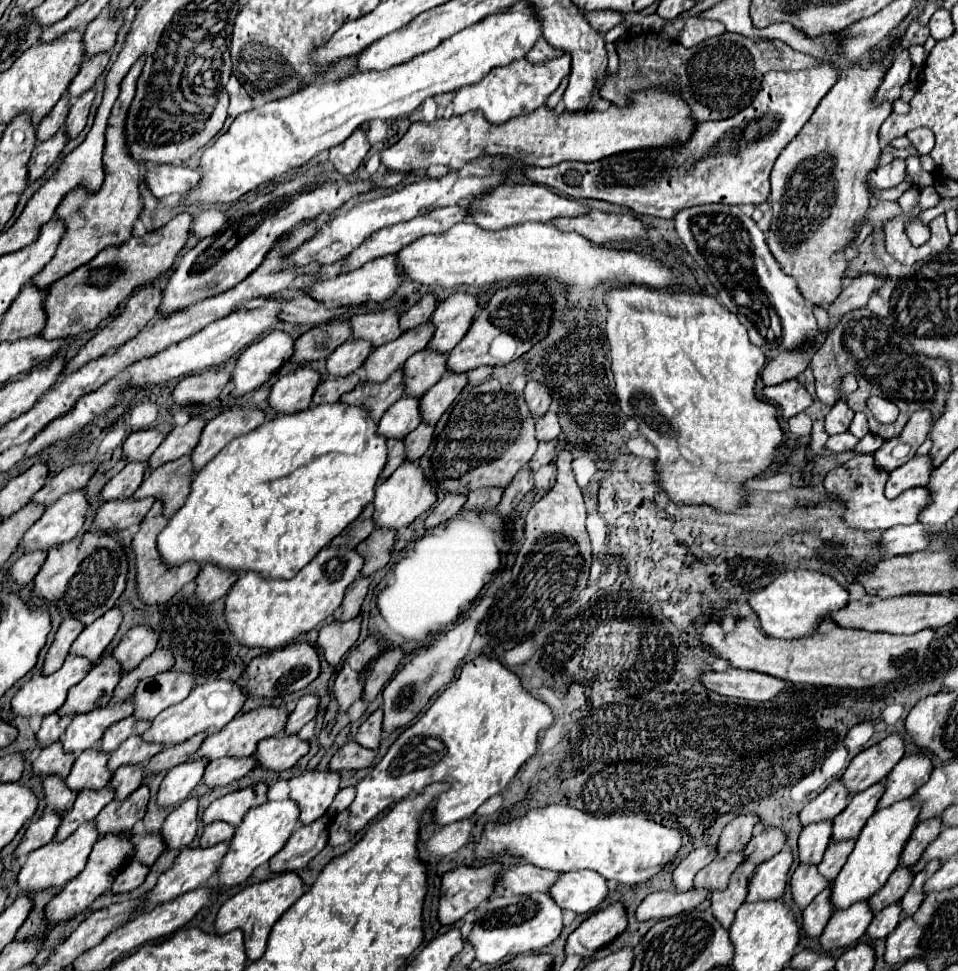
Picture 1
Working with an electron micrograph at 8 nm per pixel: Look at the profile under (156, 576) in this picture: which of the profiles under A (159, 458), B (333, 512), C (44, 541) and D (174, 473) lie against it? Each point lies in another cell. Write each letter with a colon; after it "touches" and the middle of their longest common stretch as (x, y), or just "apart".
A: apart
B: touches (161, 557)
C: apart
D: touches (162, 509)

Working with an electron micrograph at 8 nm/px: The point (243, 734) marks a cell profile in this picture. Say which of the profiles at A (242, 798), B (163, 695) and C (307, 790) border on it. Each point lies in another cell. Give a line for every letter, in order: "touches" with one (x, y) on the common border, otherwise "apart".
A: apart
B: apart
C: apart

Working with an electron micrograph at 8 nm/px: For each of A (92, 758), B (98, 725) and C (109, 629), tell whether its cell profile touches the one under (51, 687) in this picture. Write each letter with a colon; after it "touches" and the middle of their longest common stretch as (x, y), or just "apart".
A: apart
B: apart
C: touches (83, 656)

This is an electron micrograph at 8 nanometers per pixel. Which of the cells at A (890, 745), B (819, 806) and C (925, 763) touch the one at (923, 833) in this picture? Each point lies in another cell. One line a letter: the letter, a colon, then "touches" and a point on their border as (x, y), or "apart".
A: apart
B: apart
C: apart

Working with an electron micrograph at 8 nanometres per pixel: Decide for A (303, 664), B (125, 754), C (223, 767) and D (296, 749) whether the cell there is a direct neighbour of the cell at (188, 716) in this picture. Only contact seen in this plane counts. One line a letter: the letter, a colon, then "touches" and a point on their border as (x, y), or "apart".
A: touches (244, 688)
B: touches (151, 741)
C: apart
D: apart

